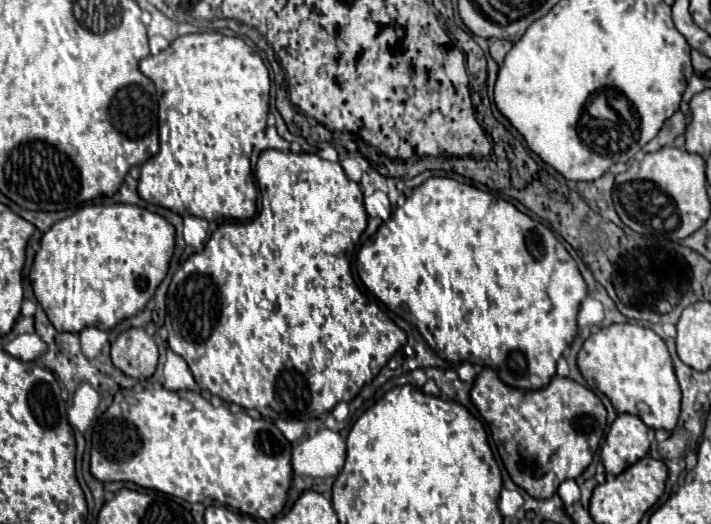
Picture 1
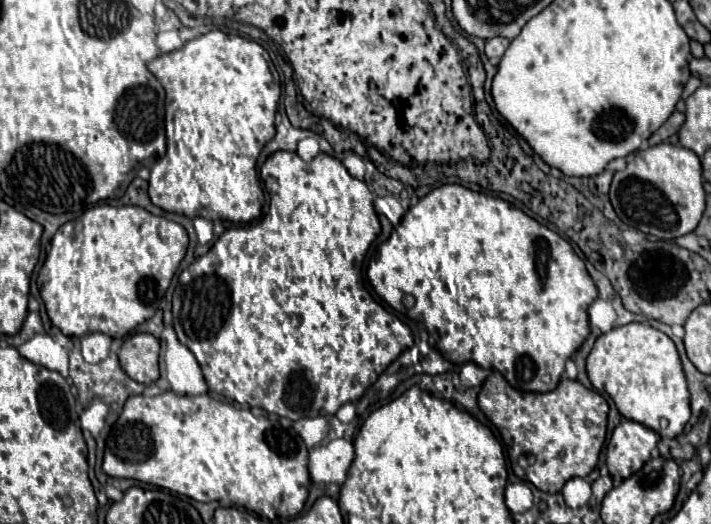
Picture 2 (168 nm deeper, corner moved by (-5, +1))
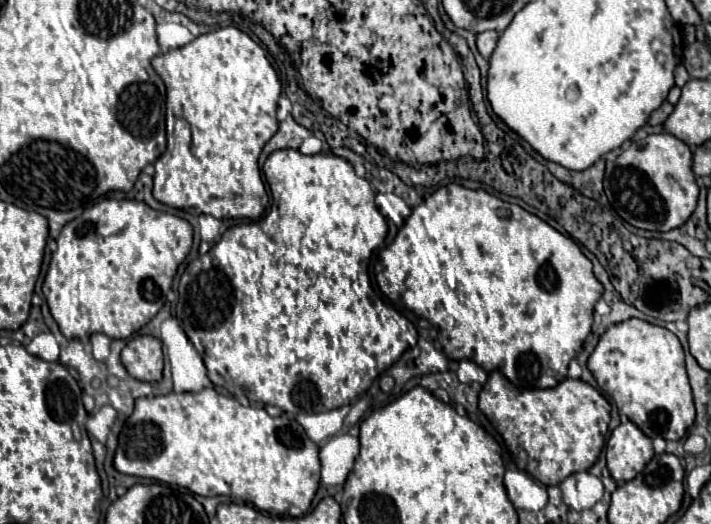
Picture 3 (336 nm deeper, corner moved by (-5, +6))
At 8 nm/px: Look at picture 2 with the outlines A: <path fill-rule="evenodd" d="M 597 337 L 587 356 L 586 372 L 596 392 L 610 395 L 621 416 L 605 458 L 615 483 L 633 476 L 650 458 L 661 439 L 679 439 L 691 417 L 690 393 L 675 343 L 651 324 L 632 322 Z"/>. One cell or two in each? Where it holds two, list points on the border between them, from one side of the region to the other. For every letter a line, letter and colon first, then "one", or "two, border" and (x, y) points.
A: two, border (621, 417), (648, 426), (661, 438)

